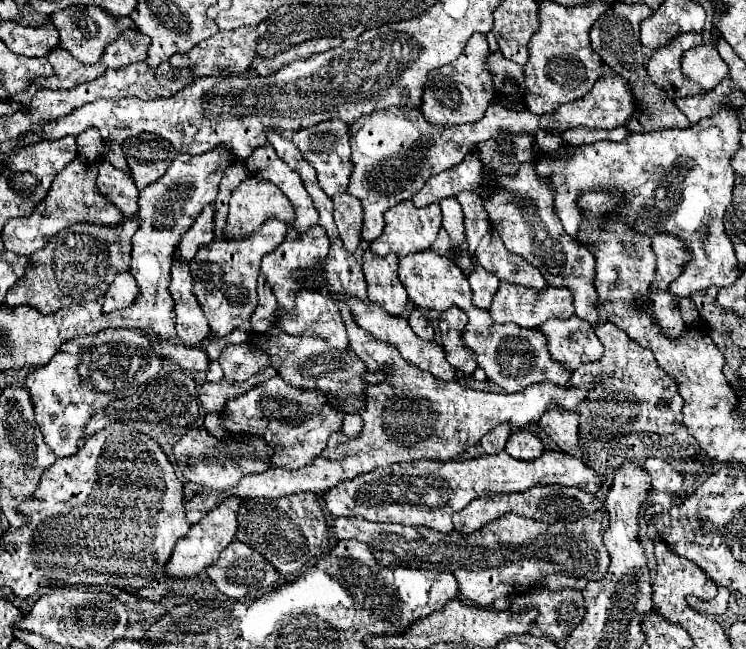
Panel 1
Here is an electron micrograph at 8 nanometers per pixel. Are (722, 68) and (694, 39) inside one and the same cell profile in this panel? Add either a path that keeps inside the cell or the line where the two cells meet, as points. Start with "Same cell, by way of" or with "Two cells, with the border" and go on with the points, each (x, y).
Two cells, with the border (705, 42), (686, 51), (681, 60), (682, 75), (705, 90)

